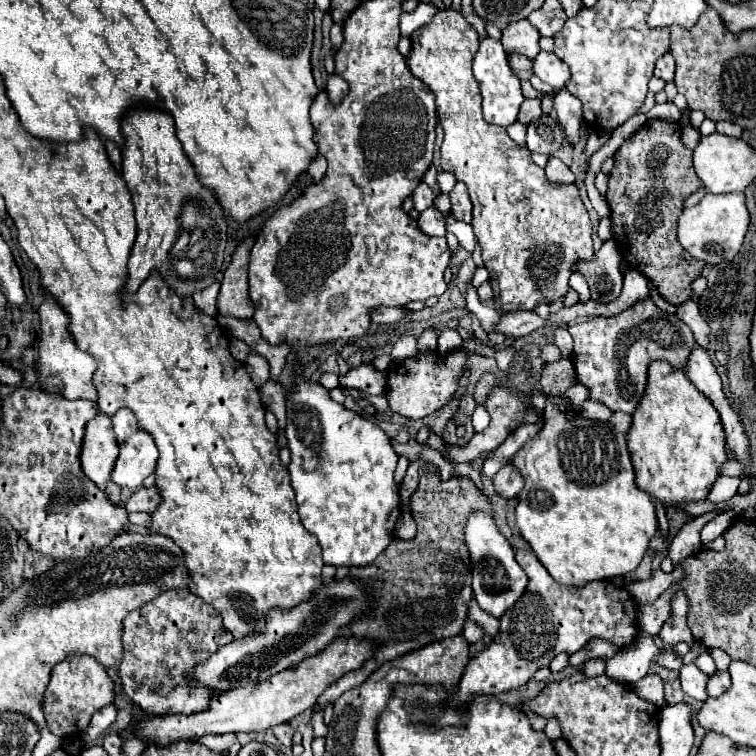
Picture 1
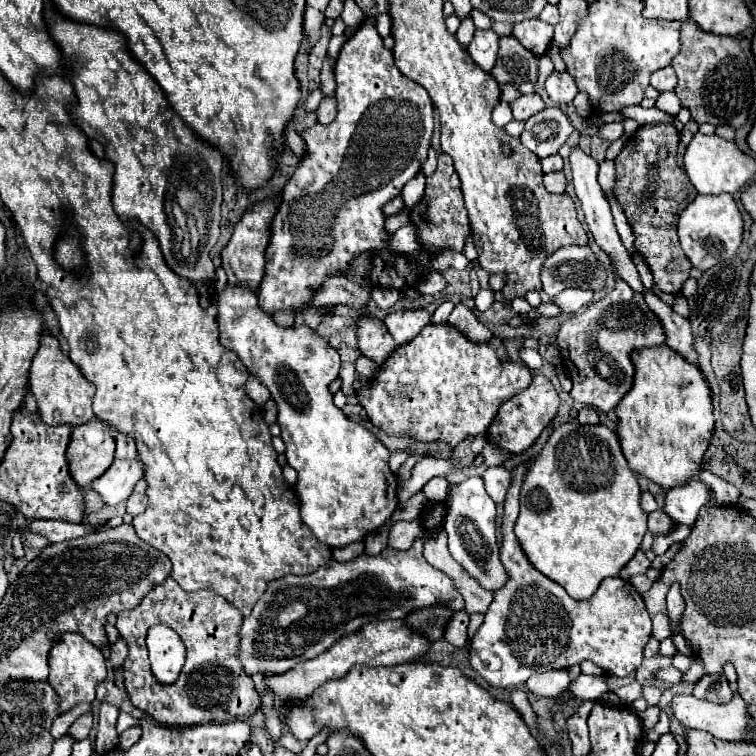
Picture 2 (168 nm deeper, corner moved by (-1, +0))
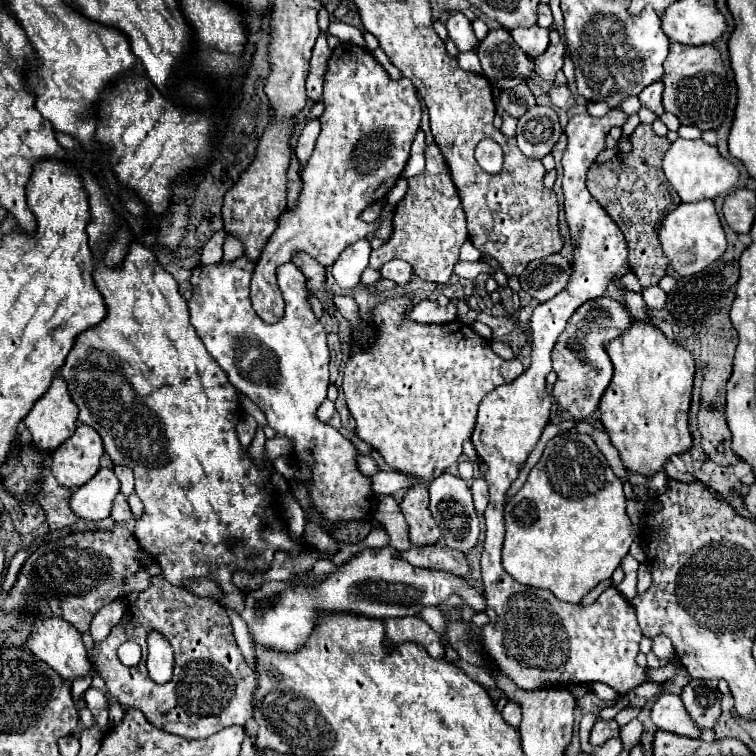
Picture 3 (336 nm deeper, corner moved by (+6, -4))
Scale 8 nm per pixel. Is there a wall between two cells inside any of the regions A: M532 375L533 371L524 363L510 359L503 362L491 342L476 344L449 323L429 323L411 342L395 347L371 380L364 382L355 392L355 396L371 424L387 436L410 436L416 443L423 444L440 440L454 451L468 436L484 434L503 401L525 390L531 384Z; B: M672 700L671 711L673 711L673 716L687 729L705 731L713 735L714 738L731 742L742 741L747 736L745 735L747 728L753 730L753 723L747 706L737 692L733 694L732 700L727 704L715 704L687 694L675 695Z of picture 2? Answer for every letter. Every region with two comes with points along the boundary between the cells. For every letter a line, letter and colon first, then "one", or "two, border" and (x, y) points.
A: one
B: one

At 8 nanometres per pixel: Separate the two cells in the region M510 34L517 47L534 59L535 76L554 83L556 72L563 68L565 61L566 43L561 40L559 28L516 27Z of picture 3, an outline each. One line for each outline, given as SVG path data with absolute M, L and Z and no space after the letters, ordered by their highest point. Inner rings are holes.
M538 25L530 27L516 27L510 30L510 36L517 47L524 51L525 55L535 59L548 49L550 30Z
M552 26L549 30L548 49L534 59L535 76L546 82L554 83L556 72L563 68L566 43L561 40L559 28Z

